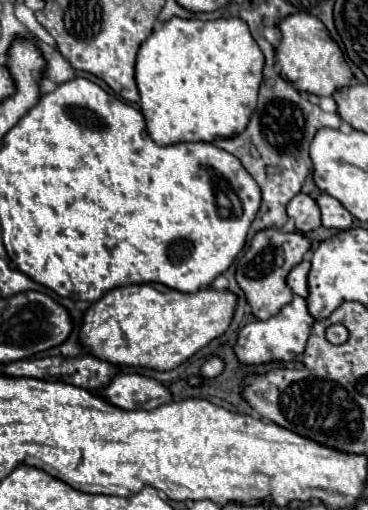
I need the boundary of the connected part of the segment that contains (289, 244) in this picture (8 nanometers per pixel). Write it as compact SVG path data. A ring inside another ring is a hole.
M275 228L261 230L251 238L251 246L247 252L237 260L237 270L235 270L235 280L239 288L243 290L247 304L251 306L251 314L259 320L267 320L275 316L285 304L291 302L293 292L285 284L285 278L289 270L299 264L305 256L305 252L311 248L311 242L305 234L299 232L289 232L283 234Z

